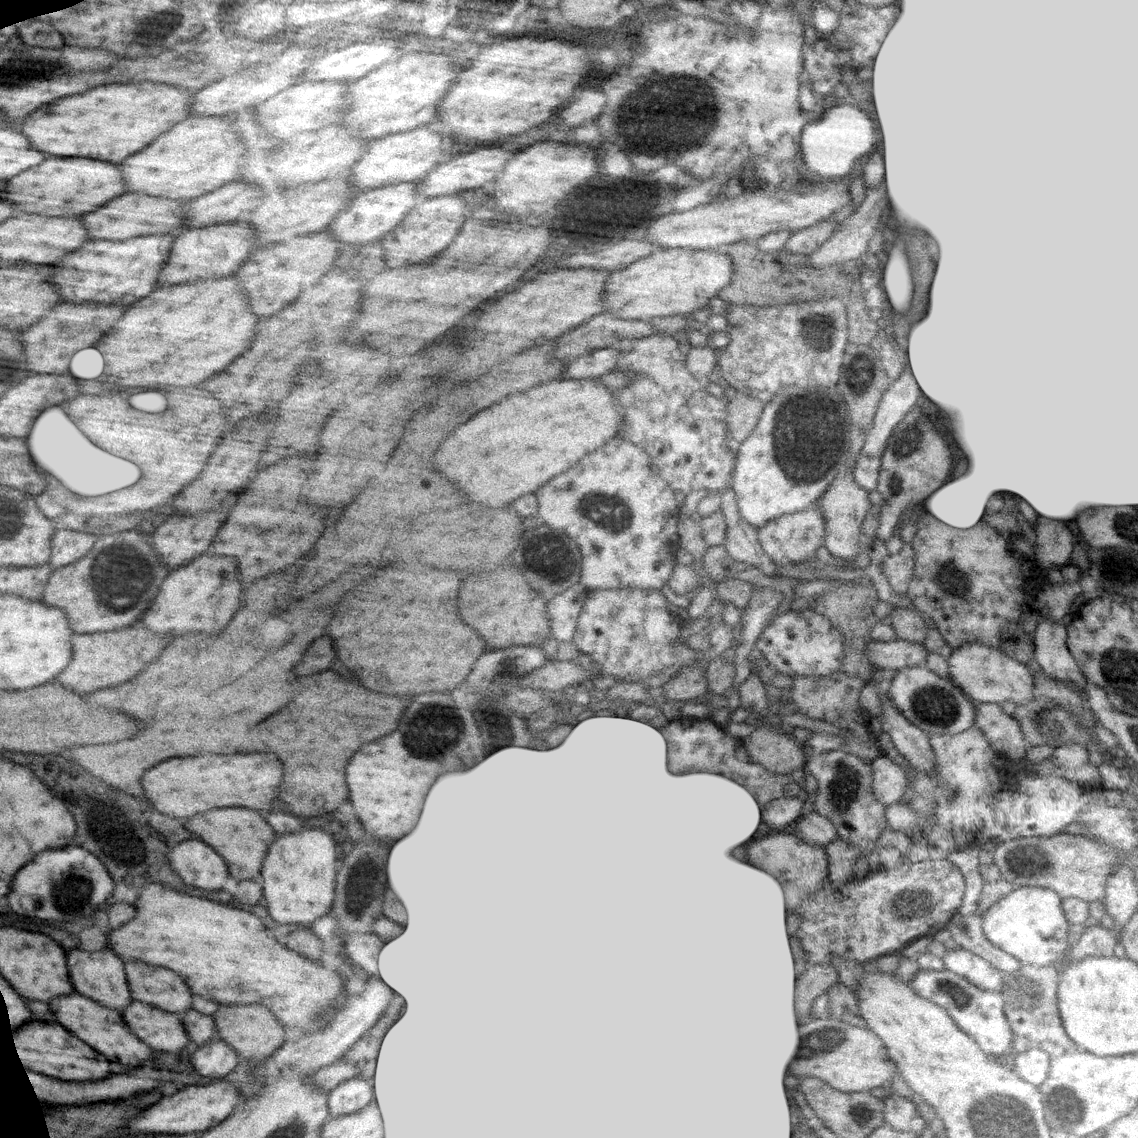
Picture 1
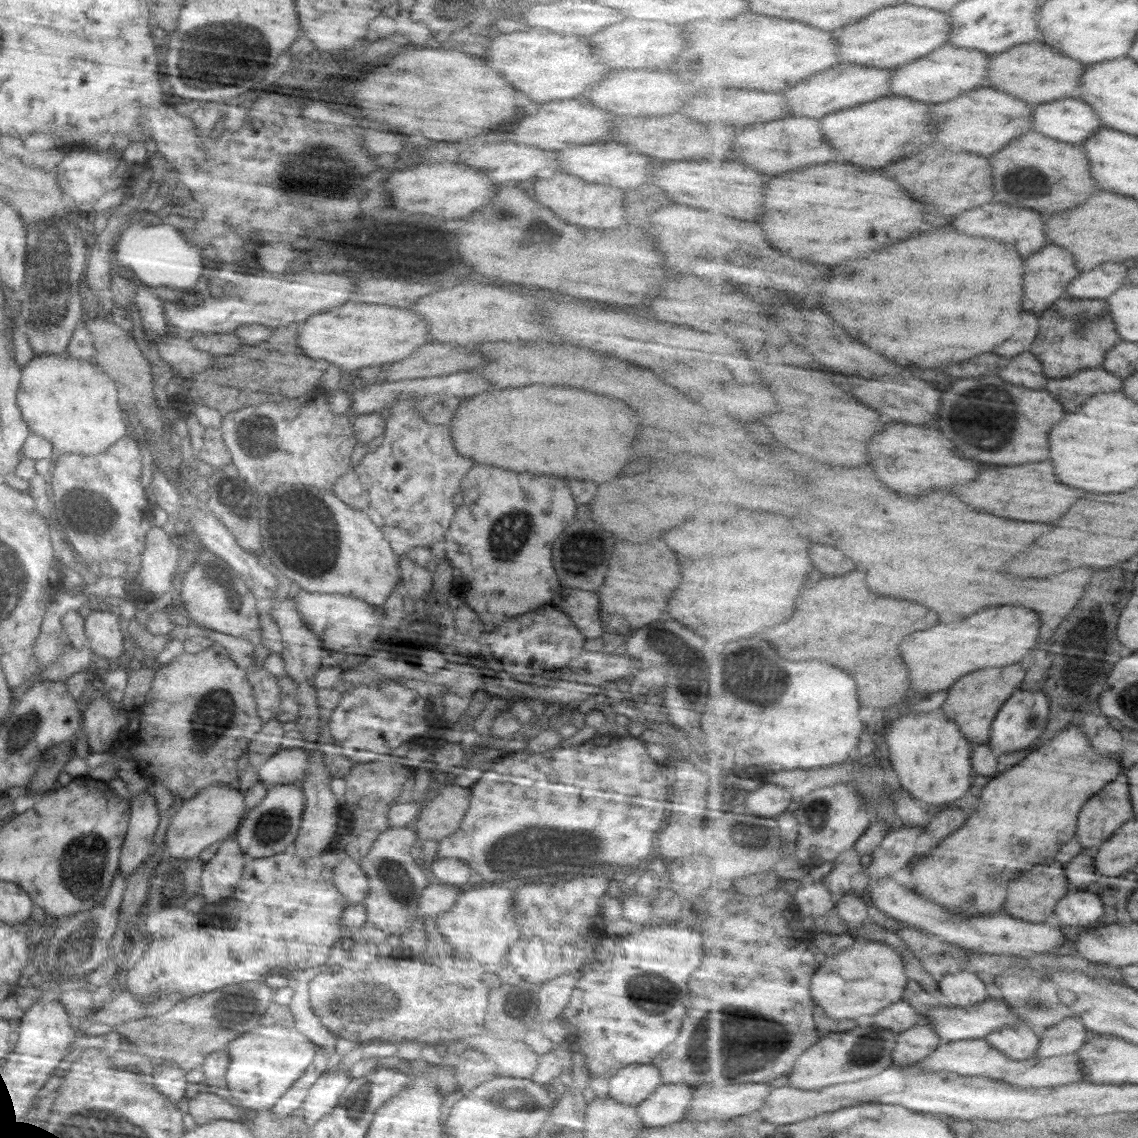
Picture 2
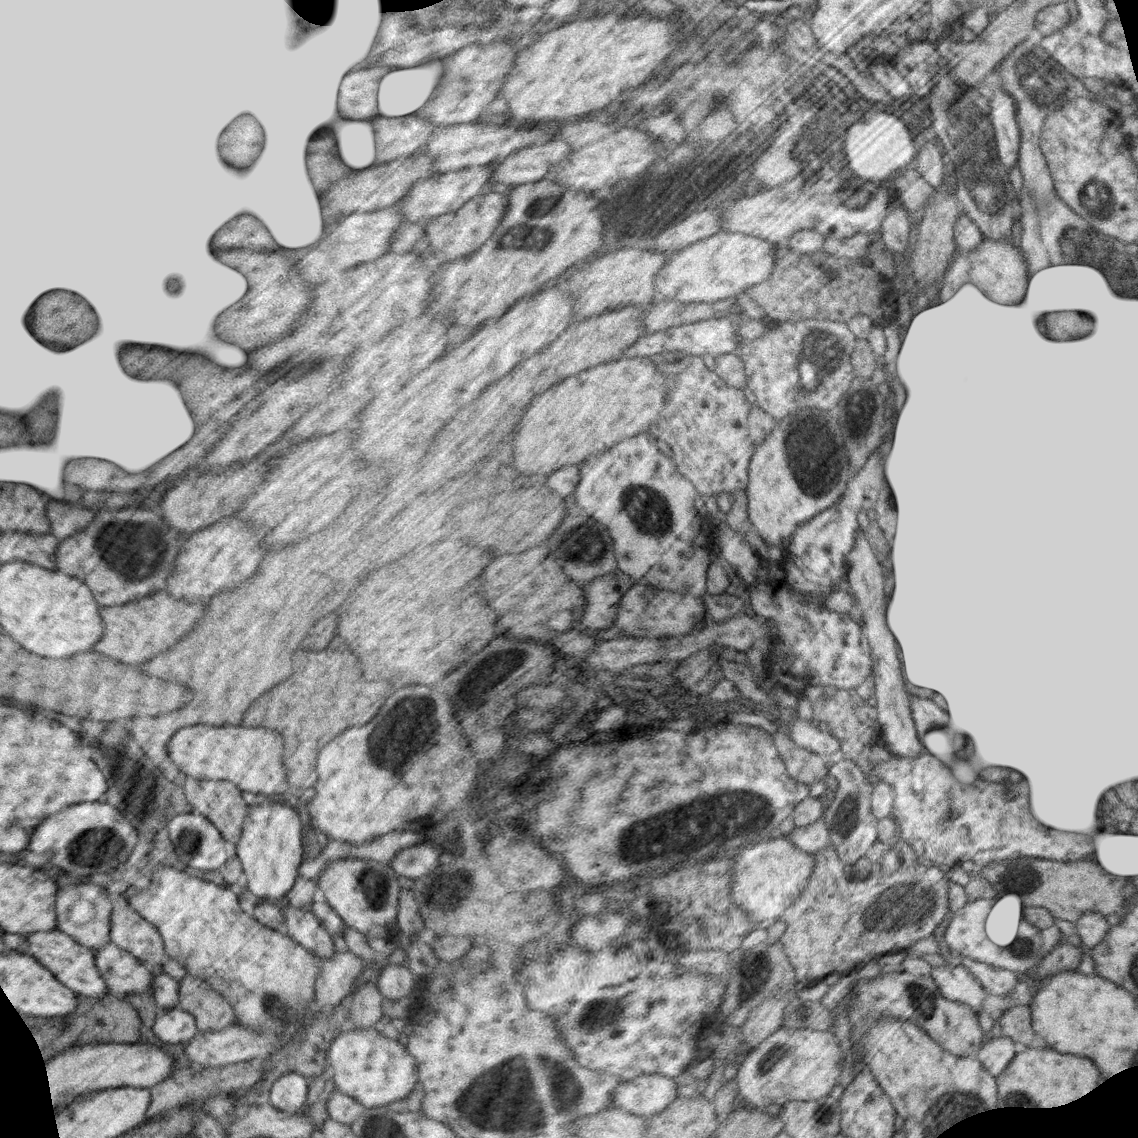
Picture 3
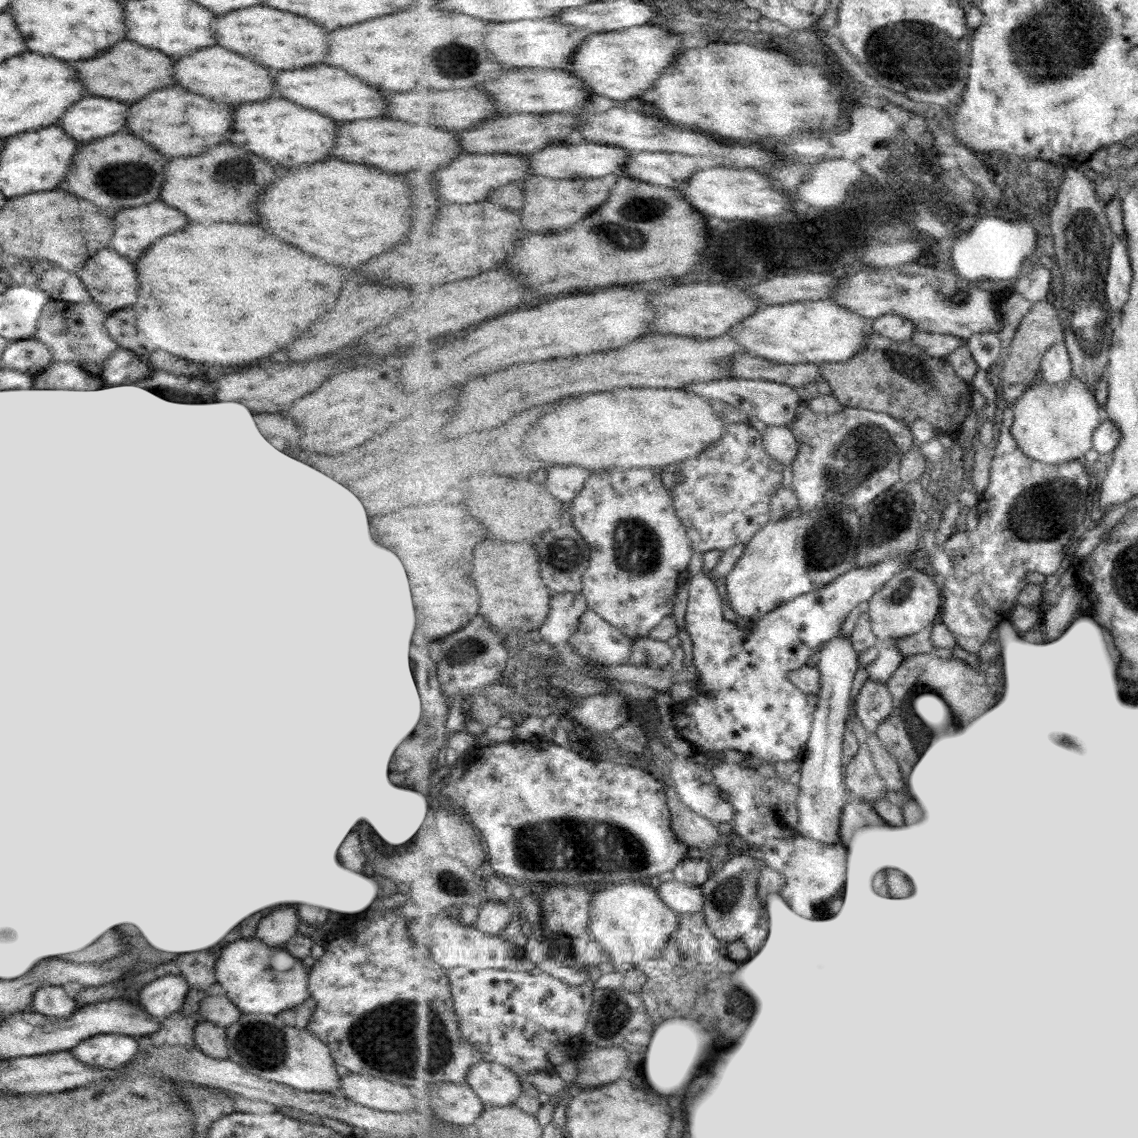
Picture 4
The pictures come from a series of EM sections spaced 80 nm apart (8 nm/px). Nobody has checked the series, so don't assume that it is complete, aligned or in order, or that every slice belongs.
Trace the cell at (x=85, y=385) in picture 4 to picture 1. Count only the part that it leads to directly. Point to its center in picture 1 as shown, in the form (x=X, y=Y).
(x=30, y=583)

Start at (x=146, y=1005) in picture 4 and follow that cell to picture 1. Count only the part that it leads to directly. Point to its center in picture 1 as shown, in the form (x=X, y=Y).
(x=352, y=1095)

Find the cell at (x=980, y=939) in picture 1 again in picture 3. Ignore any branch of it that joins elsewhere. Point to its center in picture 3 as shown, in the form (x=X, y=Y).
(x=999, y=982)

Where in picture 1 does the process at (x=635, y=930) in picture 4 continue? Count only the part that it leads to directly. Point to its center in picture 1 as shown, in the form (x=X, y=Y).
(x=792, y=870)

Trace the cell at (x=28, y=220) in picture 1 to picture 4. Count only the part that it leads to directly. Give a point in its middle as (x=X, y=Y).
(x=221, y=75)

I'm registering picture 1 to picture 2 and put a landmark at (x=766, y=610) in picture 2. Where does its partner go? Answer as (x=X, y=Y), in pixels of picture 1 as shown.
(x=398, y=676)

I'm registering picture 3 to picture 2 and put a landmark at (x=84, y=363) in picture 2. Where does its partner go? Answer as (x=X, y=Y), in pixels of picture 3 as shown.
(x=965, y=242)

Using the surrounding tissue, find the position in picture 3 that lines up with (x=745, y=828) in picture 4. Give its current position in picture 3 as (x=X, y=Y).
(x=845, y=757)

